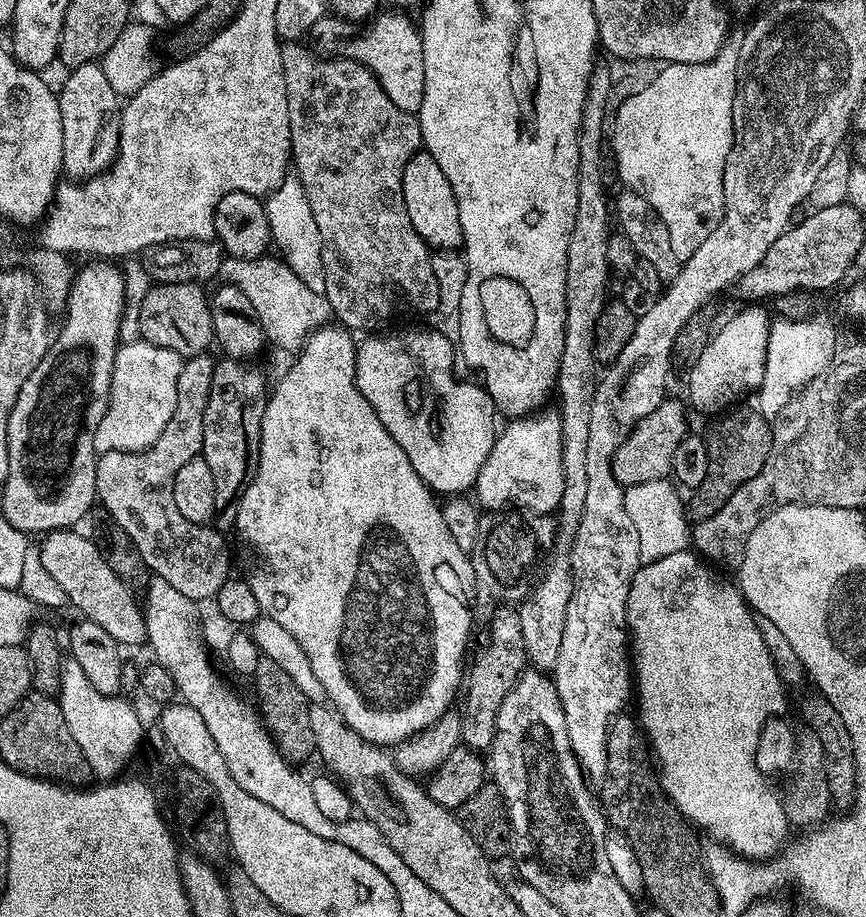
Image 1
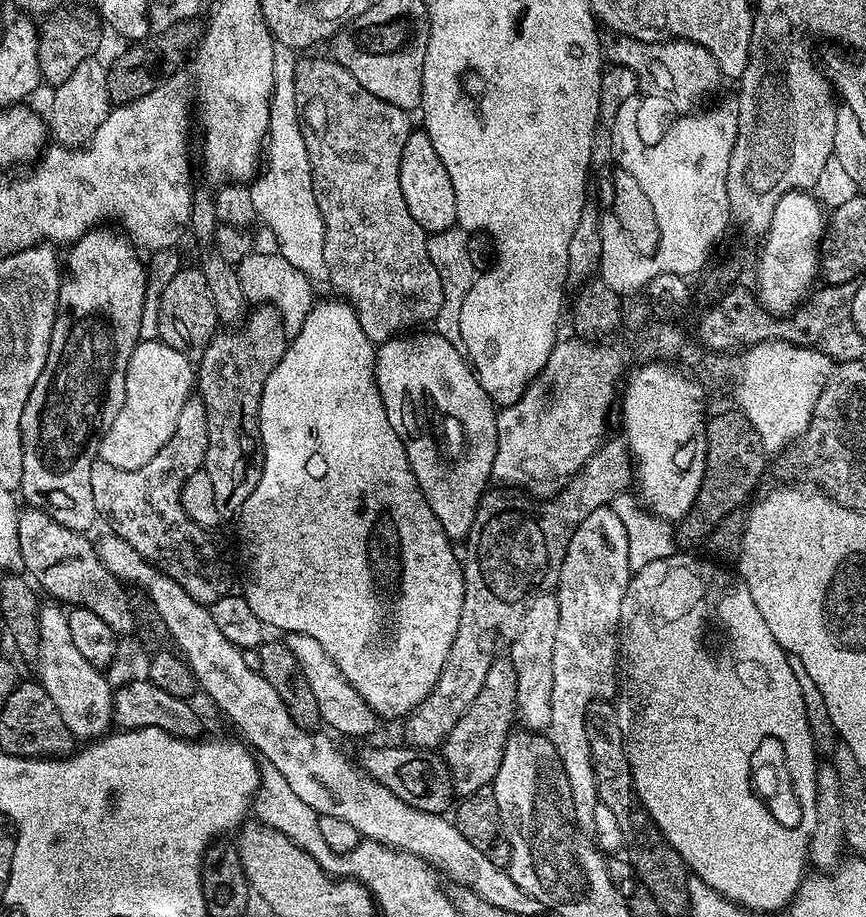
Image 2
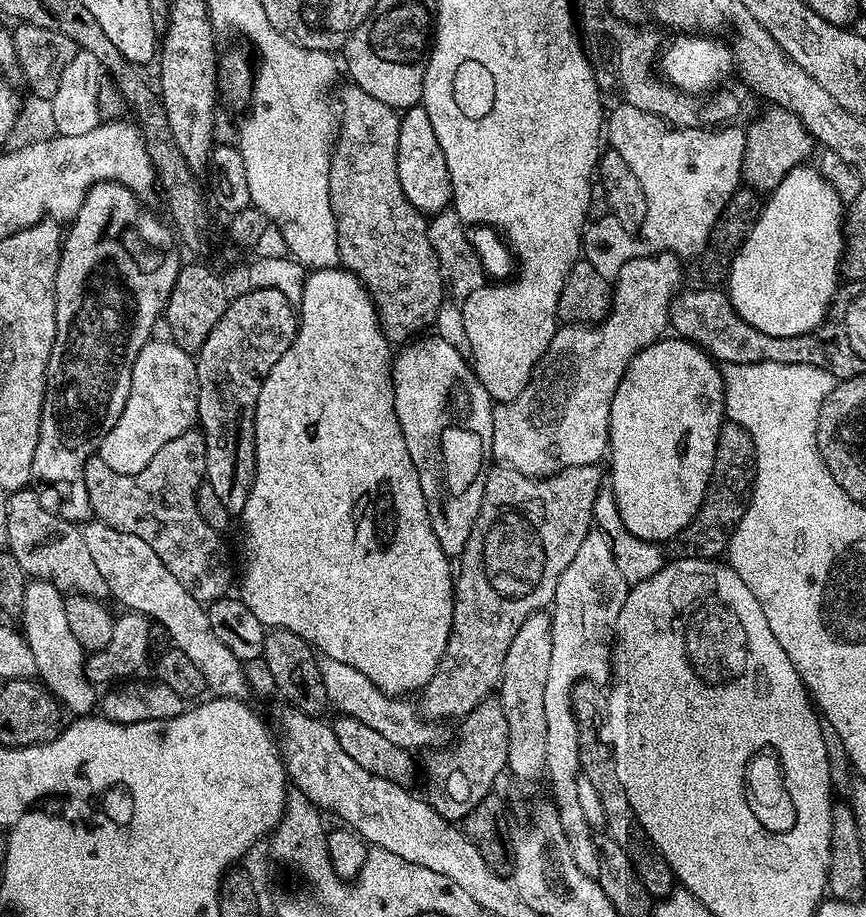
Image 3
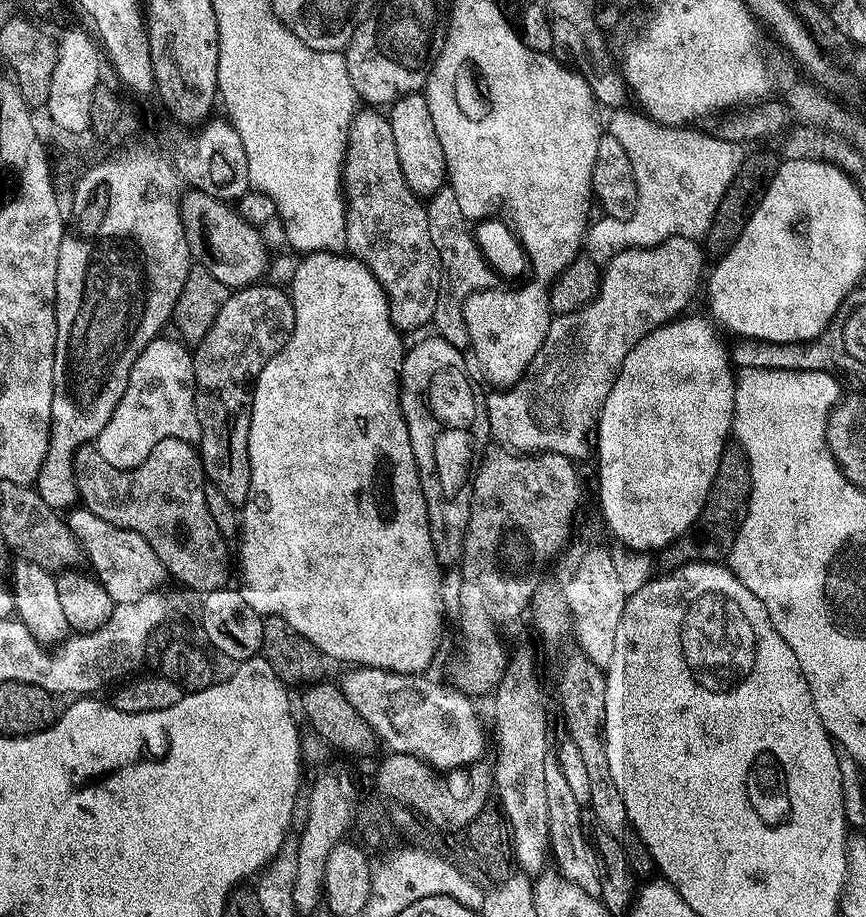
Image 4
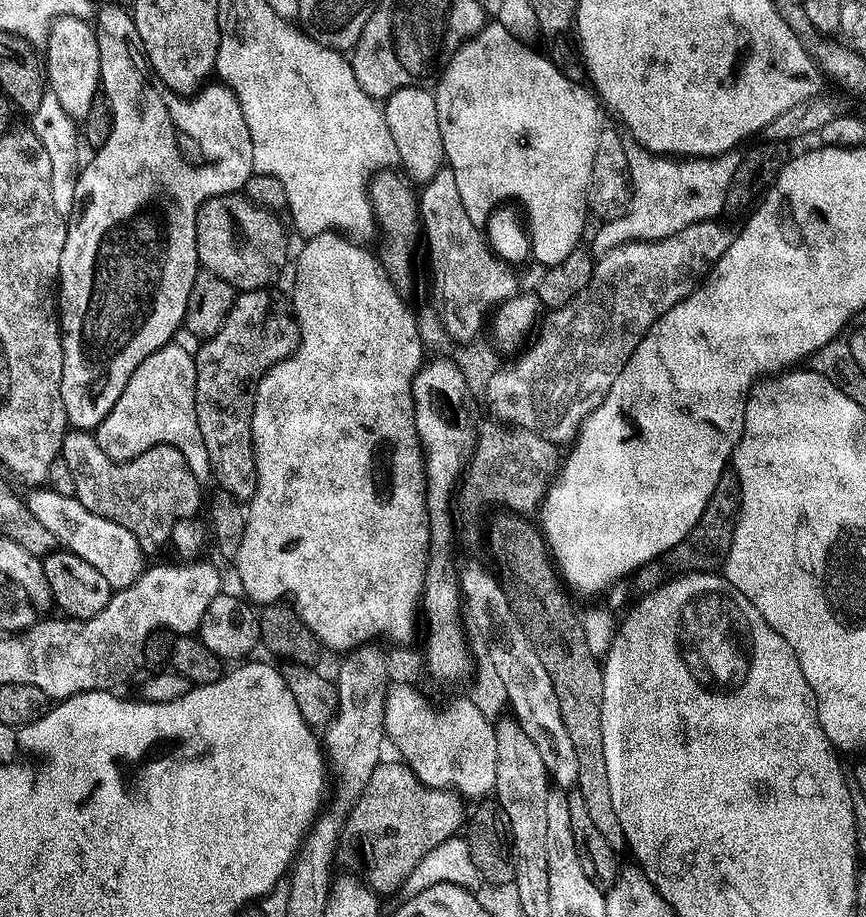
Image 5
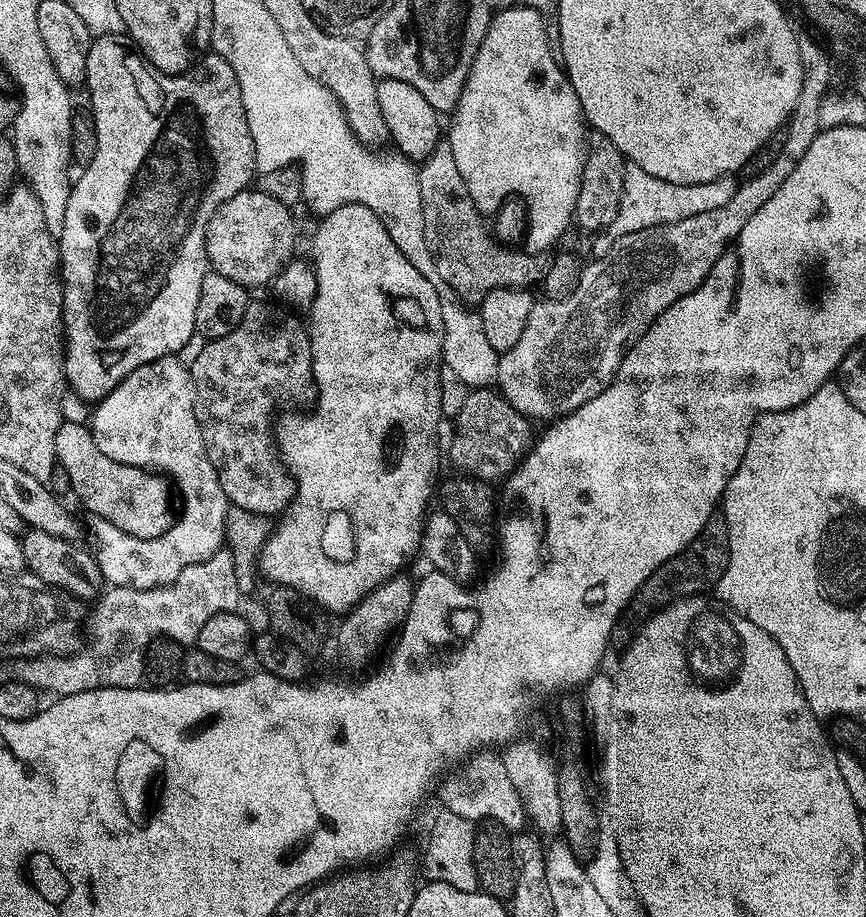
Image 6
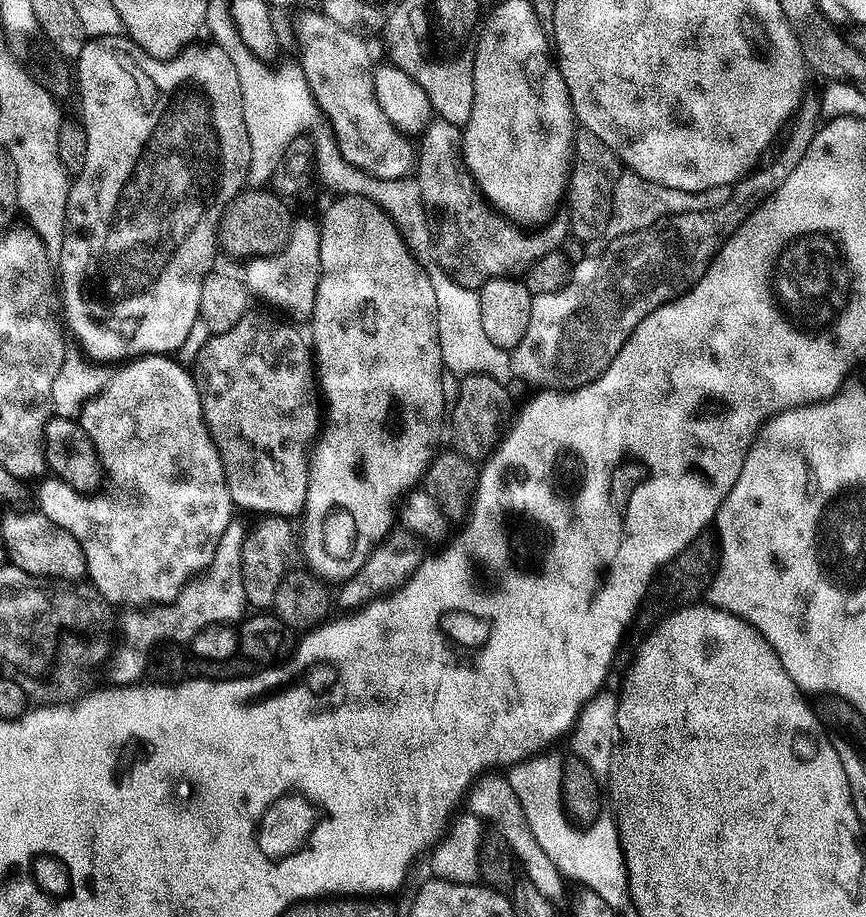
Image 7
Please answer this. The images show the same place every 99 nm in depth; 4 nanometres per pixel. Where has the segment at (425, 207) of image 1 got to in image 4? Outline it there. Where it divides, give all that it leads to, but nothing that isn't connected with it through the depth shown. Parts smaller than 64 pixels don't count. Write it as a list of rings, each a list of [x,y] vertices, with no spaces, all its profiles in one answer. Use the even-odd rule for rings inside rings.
[[[411,92],[390,105],[387,113],[390,130],[394,130],[394,146],[398,149],[398,162],[402,162],[402,178],[415,196],[427,198],[445,187],[448,179],[446,154],[442,154],[442,142],[434,131],[434,118],[430,118],[427,95]]]

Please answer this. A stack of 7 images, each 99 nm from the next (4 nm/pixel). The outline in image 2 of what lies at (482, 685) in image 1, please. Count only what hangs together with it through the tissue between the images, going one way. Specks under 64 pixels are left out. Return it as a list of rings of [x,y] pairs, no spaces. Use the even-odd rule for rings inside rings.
[[[500,654],[490,666],[490,674],[486,674],[486,682],[482,686],[478,698],[474,698],[474,702],[470,702],[470,710],[466,710],[466,714],[462,714],[462,718],[456,723],[454,730],[450,730],[450,734],[444,739],[442,745],[442,755],[452,775],[452,783],[455,791],[461,797],[483,792],[495,780],[498,766],[502,766],[502,754],[506,750],[506,742],[514,731],[512,720],[514,724],[517,716],[514,662],[507,655]]]

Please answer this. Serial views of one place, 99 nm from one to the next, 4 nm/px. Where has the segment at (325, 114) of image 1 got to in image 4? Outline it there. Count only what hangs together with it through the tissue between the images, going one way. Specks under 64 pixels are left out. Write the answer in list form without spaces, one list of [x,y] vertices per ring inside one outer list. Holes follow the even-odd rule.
[[[364,111],[357,113],[349,132],[342,173],[348,213],[346,248],[368,267],[387,294],[392,324],[401,333],[409,334],[423,324],[432,324],[442,287],[440,255],[434,250],[434,242],[430,242],[426,207],[402,178],[402,162],[398,162],[394,130],[390,130],[387,115]]]

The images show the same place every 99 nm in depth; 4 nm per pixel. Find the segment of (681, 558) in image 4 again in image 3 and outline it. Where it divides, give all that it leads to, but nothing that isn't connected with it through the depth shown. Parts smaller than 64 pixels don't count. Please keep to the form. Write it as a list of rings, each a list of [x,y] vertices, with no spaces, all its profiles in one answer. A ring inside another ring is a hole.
[[[727,417],[720,426],[712,477],[708,483],[704,501],[696,517],[671,541],[671,559],[714,560],[723,557],[723,552],[729,551],[732,535],[736,533],[749,509],[751,492],[759,487],[758,473],[761,467],[762,461],[754,450],[748,424],[741,423],[735,417]]]

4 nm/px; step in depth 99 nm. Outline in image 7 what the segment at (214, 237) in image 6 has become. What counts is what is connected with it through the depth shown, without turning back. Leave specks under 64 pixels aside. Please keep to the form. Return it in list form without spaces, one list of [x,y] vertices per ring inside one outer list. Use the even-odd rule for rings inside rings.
[[[245,190],[232,201],[224,210],[224,216],[220,220],[218,229],[218,244],[228,256],[237,256],[243,262],[251,261],[259,256],[272,256],[275,252],[281,252],[288,245],[288,235],[292,232],[294,216],[288,213],[288,208],[281,197],[268,190]]]

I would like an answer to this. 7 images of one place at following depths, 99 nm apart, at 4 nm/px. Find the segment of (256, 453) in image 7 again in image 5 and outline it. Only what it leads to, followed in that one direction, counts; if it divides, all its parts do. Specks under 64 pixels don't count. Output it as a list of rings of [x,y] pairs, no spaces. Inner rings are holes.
[[[256,288],[252,292],[240,292],[236,298],[236,304],[230,310],[230,314],[226,318],[226,322],[222,326],[222,330],[218,330],[218,334],[214,334],[208,340],[201,343],[200,349],[194,357],[196,361],[196,413],[198,414],[198,430],[202,430],[202,442],[206,442],[206,454],[210,454],[210,466],[212,467],[212,480],[217,484],[219,491],[229,492],[233,498],[241,502],[247,502],[252,499],[252,495],[256,493],[256,455],[254,454],[254,446],[252,445],[252,415],[254,414],[254,406],[256,405],[255,386],[263,378],[269,368],[274,367],[278,362],[282,362],[287,356],[295,352],[296,347],[300,344],[300,327],[296,321],[296,317],[290,307],[289,301],[284,300],[280,296],[275,296],[272,290]]]

